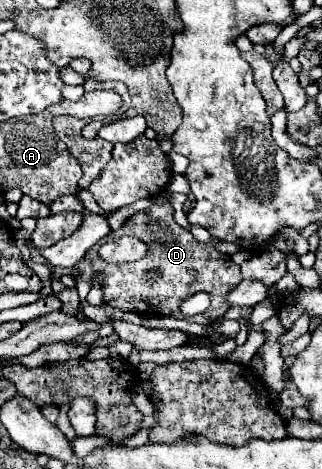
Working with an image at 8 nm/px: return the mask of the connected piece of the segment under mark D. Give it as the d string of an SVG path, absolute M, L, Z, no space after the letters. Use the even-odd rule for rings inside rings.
M152 205L150 209L144 209L144 211L136 213L134 217L130 217L130 219L124 223L122 229L112 231L108 237L104 237L94 245L92 251L88 251L88 255L86 255L86 259L90 259L92 265L94 265L94 275L92 275L92 279L94 279L96 275L102 275L102 277L104 277L104 279L102 279L102 283L104 283L104 303L110 305L110 307L118 307L118 309L122 309L122 311L136 311L136 313L140 313L140 315L170 315L170 317L176 317L176 319L186 319L186 321L190 321L190 323L210 325L210 323L214 323L214 321L220 321L220 319L224 317L224 313L228 311L230 305L228 305L228 301L226 301L226 295L228 295L232 289L236 289L236 285L242 281L240 267L238 267L234 261L230 261L228 255L218 253L212 245L206 245L206 243L196 241L192 233L188 233L188 231L184 231L180 225L176 225L176 221L174 221L172 215L174 215L174 209L172 209L170 205ZM118 235L134 235L134 237L138 237L138 239L144 239L148 245L152 245L152 255L148 255L148 257L140 259L140 261L134 261L134 263L124 263L124 265L104 263L97 255L98 248L107 242L114 241ZM148 271L158 271L158 273L160 273L160 279L154 281L154 283L146 283L144 275L146 275ZM200 291L204 291L204 293L208 293L208 295L212 297L212 303L210 303L208 311L204 311L202 315L194 315L194 317L184 315L184 313L180 311L180 303L182 303L186 297L190 297L190 295L194 295L194 293L200 293Z

